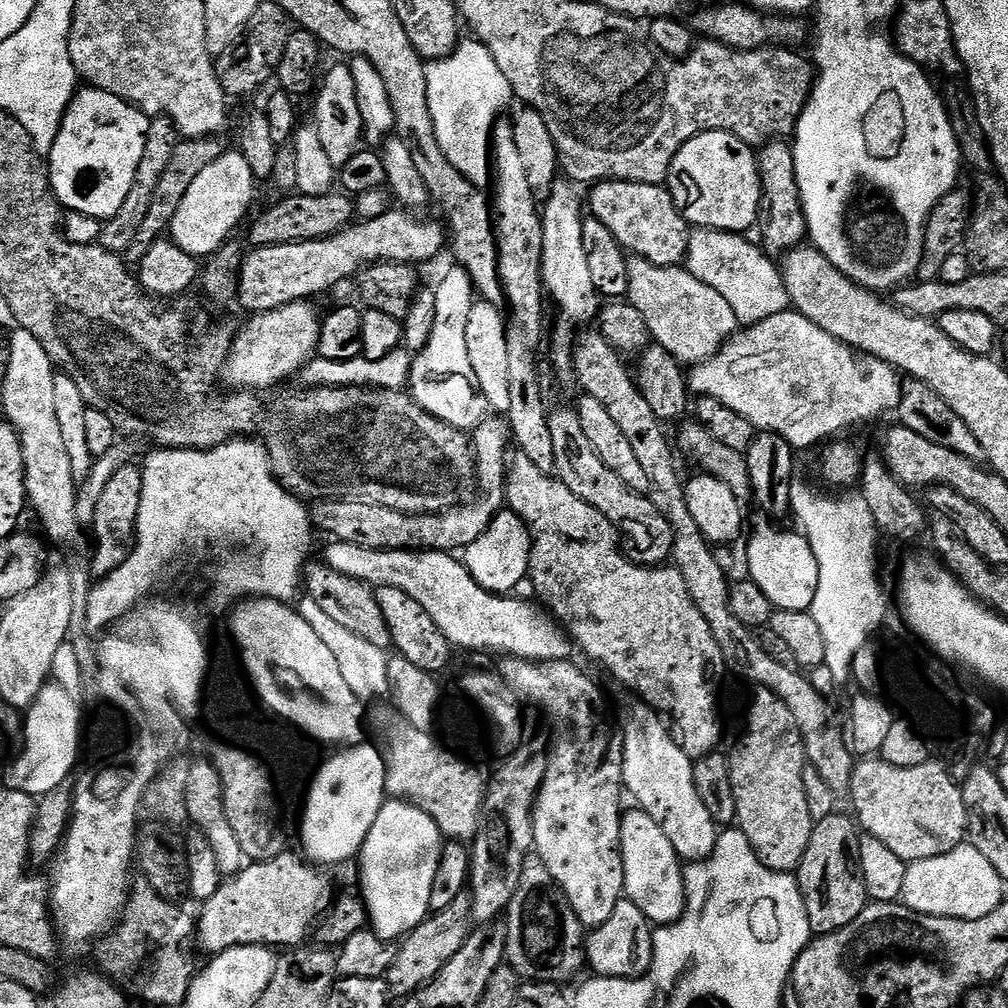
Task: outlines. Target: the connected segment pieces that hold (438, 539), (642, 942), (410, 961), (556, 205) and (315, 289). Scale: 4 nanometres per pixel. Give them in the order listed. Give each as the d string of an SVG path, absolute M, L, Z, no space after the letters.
M507 419L483 420L471 433L470 439L472 451L476 454L476 501L474 496L471 502L465 502L459 508L449 508L447 512L410 516L398 510L390 510L386 506L370 506L349 500L317 500L310 508L313 529L317 533L325 532L326 535L332 536L328 538L333 541L341 540L354 546L366 546L370 550L383 552L427 550L456 554L470 547L506 504L504 481L508 475L506 457L509 455L508 446L510 448Z
M621 898L618 906L614 906L614 914L602 926L591 929L586 936L586 964L593 968L597 977L611 976L613 978L635 978L645 976L652 969L652 934L654 925L642 912L627 898Z
M468 894L454 898L446 910L429 914L415 930L399 941L394 966L390 966L386 977L391 995L396 998L411 996L431 982L440 973L442 966L446 966L446 962L450 962L450 958L462 950L473 928L472 897Z
M567 178L557 179L552 193L542 204L542 254L541 278L547 295L556 303L560 317L556 329L551 329L552 364L564 384L572 384L574 365L572 353L576 347L578 333L597 319L602 307L602 297L590 278L590 265L586 262L586 246L582 246L582 226L586 219L586 208L580 205L581 189Z
M393 210L382 214L373 220L360 220L336 233L321 240L303 240L297 244L283 244L269 248L252 248L241 259L238 271L238 296L240 304L248 314L269 312L278 306L293 304L295 300L308 300L320 296L323 292L331 290L335 284L343 280L351 281L361 268L369 264L379 264L381 260L393 260L399 264L420 266L423 260L432 260L440 251L446 248L446 232L439 223L427 224L424 220L415 220L413 213L408 210Z

